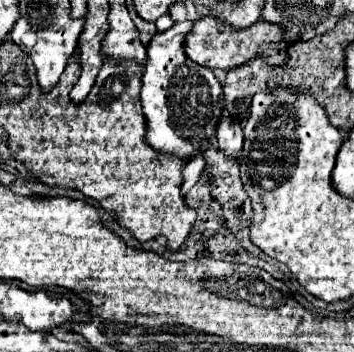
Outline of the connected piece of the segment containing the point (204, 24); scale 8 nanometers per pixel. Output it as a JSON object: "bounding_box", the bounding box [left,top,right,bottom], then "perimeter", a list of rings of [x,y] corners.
{"bounding_box":[186,16,290,70],"perimeter":[[[208,16],[208,18],[200,18],[200,22],[194,24],[192,32],[186,38],[186,54],[188,58],[192,58],[196,64],[206,66],[210,70],[214,68],[222,68],[222,70],[232,70],[236,66],[242,66],[244,62],[252,60],[254,56],[258,56],[264,50],[264,58],[268,64],[272,66],[280,66],[288,62],[288,48],[290,44],[284,40],[284,28],[276,26],[272,22],[260,20],[254,22],[248,28],[242,30],[232,30],[228,24],[224,24],[220,18]]]}

